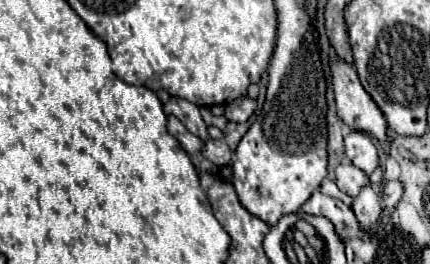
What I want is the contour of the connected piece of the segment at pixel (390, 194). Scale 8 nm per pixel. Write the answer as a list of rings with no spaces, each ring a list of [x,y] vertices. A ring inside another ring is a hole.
[[[399,180],[387,182],[385,190],[383,190],[383,216],[389,216],[395,208],[395,204],[399,202],[399,198],[403,196],[403,184]]]

